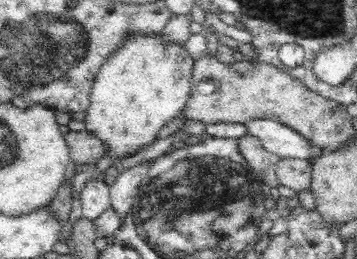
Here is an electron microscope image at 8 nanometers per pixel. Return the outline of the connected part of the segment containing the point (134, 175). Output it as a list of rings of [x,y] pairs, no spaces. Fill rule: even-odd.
[[[152,159],[131,167],[128,171],[121,171],[121,174],[115,179],[110,187],[110,200],[120,217],[123,217],[127,211],[132,211],[141,183],[149,177],[156,161],[157,159]]]

